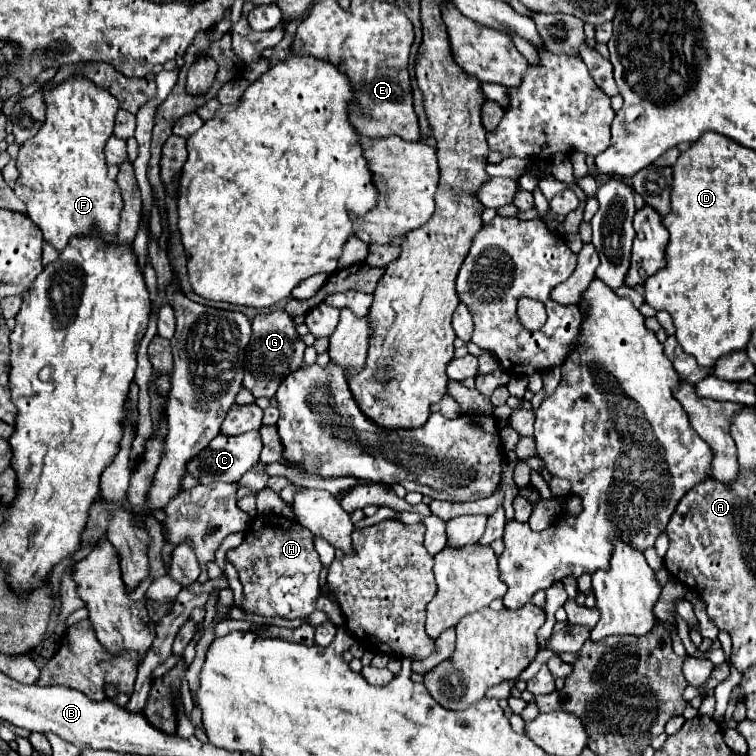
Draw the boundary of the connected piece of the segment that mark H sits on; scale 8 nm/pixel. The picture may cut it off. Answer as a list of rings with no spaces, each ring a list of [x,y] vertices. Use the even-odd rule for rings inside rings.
[[[256,515],[244,533],[242,545],[230,549],[226,559],[236,567],[238,579],[244,587],[244,603],[240,605],[244,613],[304,619],[316,609],[322,563],[318,553],[314,553],[312,533],[296,521],[286,521],[280,515]]]

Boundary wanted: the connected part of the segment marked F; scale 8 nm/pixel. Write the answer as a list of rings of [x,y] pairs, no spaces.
[[[70,77],[64,83],[44,91],[44,101],[48,107],[46,121],[40,131],[20,147],[16,157],[20,177],[16,181],[14,193],[26,203],[26,215],[40,227],[44,241],[50,243],[56,251],[62,251],[72,237],[84,237],[92,233],[92,229],[96,229],[102,241],[112,243],[118,235],[122,197],[118,183],[108,179],[106,175],[104,145],[112,135],[118,101],[116,97],[112,97],[104,89],[98,89],[90,81],[84,81],[82,77]]]

